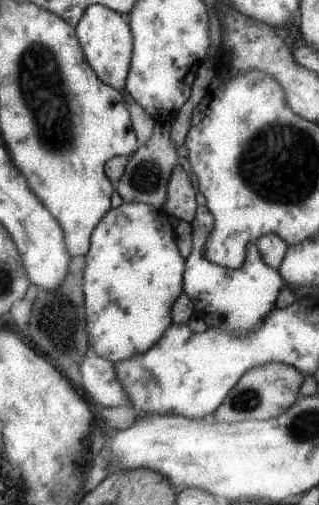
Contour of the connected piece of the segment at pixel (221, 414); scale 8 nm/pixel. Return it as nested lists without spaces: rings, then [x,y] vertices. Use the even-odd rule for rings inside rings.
[[[271,362],[251,368],[239,379],[221,406],[214,412],[216,422],[234,423],[248,420],[264,421],[285,414],[297,403],[297,394],[303,384],[303,374],[291,364]]]

